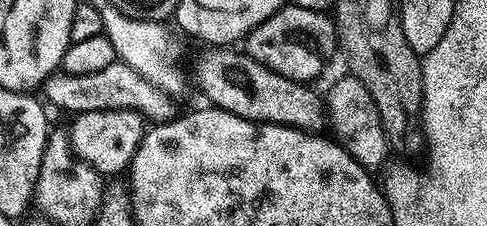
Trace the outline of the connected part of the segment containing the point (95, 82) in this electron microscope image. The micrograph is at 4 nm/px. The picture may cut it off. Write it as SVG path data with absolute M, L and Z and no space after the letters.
M118 59L109 67L105 67L105 71L97 71L93 75L75 76L56 71L43 82L41 93L46 100L57 103L67 115L78 115L98 109L131 109L140 113L148 122L162 123L172 120L177 113L174 103L171 102L172 94L168 90L159 89L149 79L133 71L133 67L124 65Z

